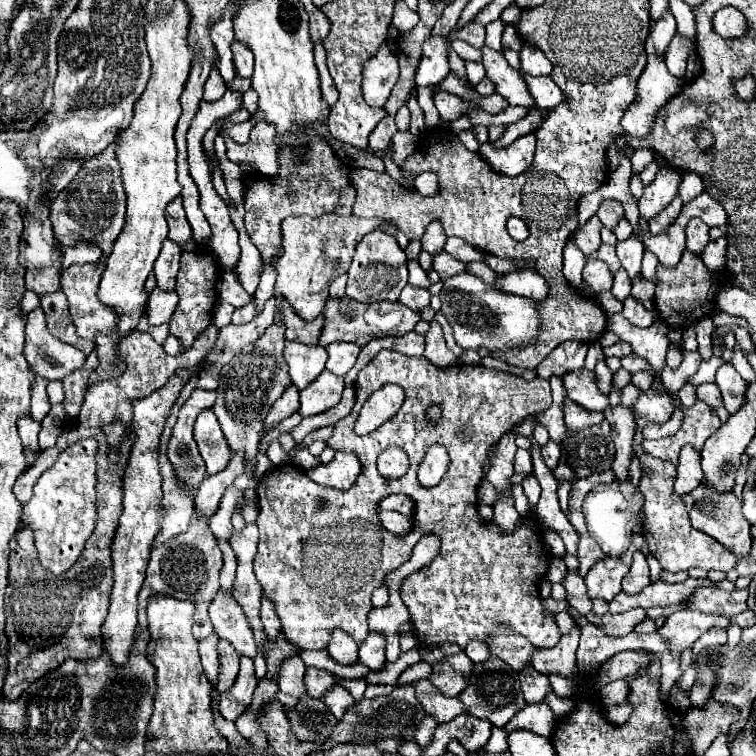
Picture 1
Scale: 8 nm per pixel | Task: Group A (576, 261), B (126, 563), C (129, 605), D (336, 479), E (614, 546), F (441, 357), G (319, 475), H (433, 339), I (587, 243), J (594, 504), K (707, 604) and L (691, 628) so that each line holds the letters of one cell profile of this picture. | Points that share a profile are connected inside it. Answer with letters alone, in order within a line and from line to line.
A
B C
D G
E J
F H
I
K
L

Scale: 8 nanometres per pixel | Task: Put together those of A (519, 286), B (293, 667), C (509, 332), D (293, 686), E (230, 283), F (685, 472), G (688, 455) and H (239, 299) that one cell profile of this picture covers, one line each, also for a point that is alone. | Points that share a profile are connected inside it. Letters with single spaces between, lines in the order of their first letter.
A
B D
C
E H
F G

